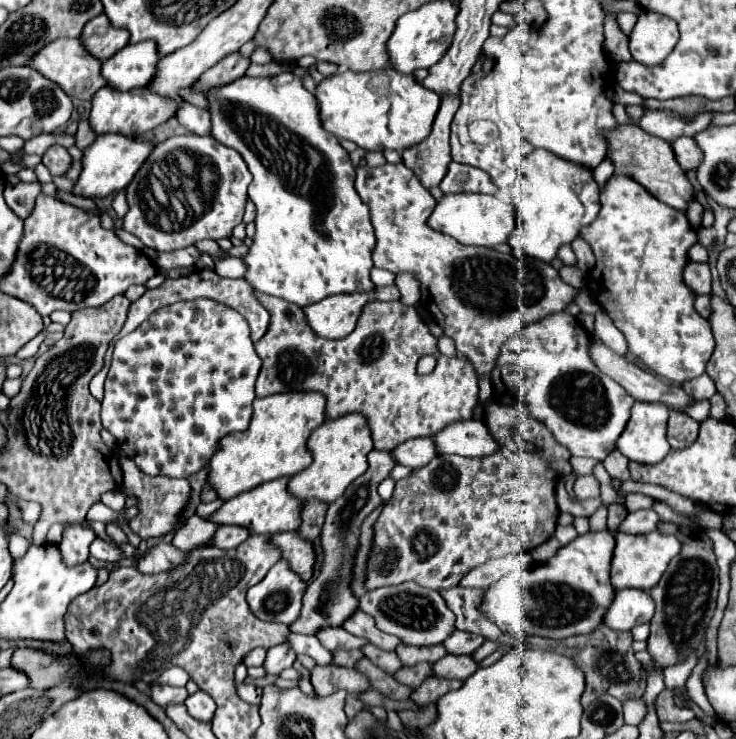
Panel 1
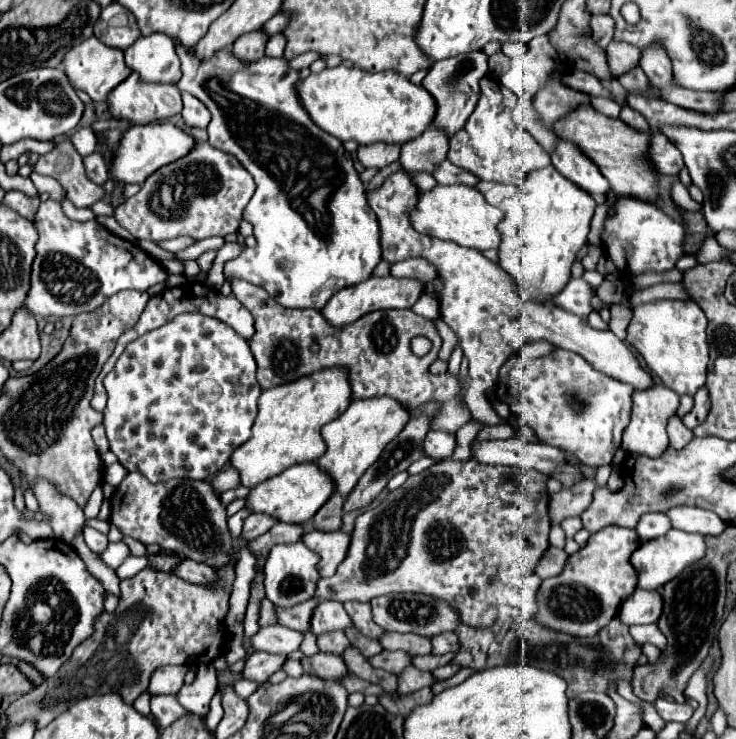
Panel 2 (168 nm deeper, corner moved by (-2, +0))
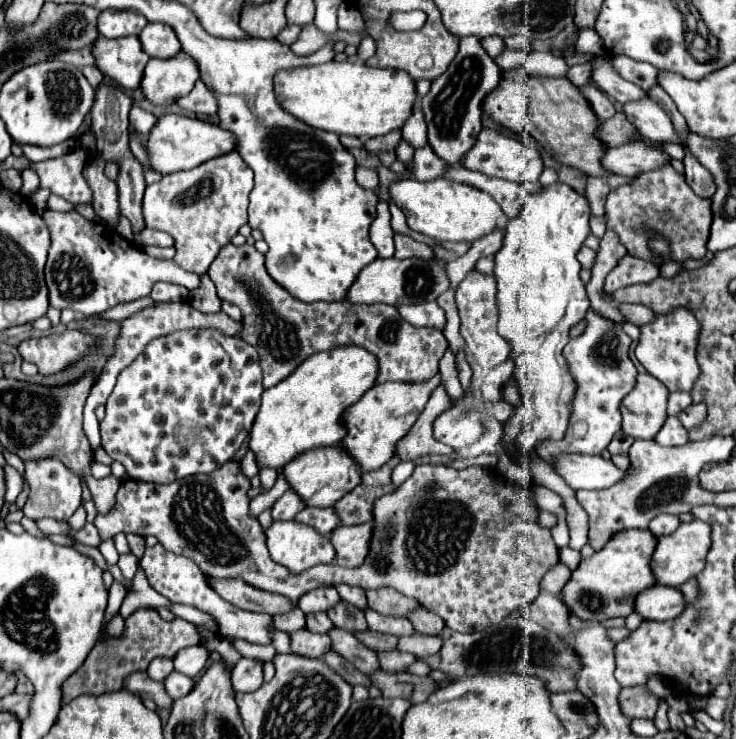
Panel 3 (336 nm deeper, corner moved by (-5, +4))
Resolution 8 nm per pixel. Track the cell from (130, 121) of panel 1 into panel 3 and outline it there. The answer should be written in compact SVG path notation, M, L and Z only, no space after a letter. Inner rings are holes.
M180 51L174 59L150 59L140 89L144 97L154 105L170 105L188 95L198 81L198 67Z

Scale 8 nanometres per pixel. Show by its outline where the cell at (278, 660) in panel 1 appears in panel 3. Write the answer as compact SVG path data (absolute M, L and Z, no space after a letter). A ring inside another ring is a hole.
M240 659L232 669L232 687L234 691L256 691L264 681L262 661L258 659Z

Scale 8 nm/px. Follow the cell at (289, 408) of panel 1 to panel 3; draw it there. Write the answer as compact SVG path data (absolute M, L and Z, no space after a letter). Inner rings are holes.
M348 345L312 355L288 379L266 389L248 445L256 455L258 469L280 469L304 451L336 445L346 435L340 415L348 403L342 397L350 397L350 405L356 403L374 385L376 371L378 365L372 353Z

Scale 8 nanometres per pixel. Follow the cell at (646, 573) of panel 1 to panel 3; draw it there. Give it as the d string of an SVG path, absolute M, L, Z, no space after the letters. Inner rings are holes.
M694 519L690 523L680 523L680 527L674 533L658 537L658 545L656 545L652 561L650 561L656 583L680 587L688 579L696 577L704 569L704 561L706 561L706 553L710 549L710 543L712 543L710 525L700 519Z

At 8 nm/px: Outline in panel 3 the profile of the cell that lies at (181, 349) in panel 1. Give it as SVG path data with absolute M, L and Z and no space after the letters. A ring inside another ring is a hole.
M204 329L204 331L174 331L172 335L162 335L160 339L152 339L152 343L148 343L148 347L144 347L144 351L138 355L138 359L134 359L124 371L120 371L118 383L106 401L106 417L104 417L104 421L100 421L102 449L114 461L120 461L126 467L126 473L136 481L170 483L174 479L182 479L182 477L196 475L196 473L212 473L216 467L222 467L222 463L232 459L234 453L240 449L242 441L248 437L250 427L254 423L254 417L260 409L262 393L264 393L264 387L262 387L260 359L256 359L256 351L252 351L252 347L248 347L248 343L244 343L244 339L224 335L216 329L212 329L212 331L208 331L208 329Z

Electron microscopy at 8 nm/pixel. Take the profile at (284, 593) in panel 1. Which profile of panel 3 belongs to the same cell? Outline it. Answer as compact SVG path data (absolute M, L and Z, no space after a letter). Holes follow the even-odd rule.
M274 521L272 527L266 531L266 543L268 543L268 551L274 563L280 563L282 567L288 567L288 571L292 571L294 575L298 575L300 571L306 571L314 565L320 563L332 563L334 561L334 547L330 545L328 537L316 533L312 527L300 525L296 521Z

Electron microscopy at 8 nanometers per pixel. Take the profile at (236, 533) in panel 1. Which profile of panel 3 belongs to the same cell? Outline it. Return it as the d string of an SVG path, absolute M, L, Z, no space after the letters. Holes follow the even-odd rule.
M286 491L274 505L272 505L272 519L294 519L298 511L302 511L306 505L294 491Z

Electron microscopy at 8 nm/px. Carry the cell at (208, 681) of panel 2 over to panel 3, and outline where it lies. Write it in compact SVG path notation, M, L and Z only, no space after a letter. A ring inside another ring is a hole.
M176 671L164 681L166 691L168 691L168 695L172 695L172 699L180 699L180 697L188 695L188 691L192 691L194 683L196 681L192 677L182 675L182 673L176 673Z

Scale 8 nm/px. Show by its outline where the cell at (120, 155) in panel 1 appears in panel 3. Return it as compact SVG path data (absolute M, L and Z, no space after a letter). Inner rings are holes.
M162 115L158 117L156 125L152 127L146 143L146 155L148 163L154 171L166 175L182 169L192 169L212 157L224 155L232 151L236 145L236 139L230 131L222 131L218 125L210 125L200 119L184 117L184 115Z

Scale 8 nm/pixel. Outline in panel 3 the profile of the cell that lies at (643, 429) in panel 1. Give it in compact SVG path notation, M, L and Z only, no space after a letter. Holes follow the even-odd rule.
M644 373L636 377L634 389L624 397L622 411L622 431L634 439L654 439L654 435L664 425L668 401L668 389Z

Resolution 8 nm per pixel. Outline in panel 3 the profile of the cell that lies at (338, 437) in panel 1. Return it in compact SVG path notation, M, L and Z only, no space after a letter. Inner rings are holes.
M440 375L426 383L382 383L368 389L360 401L350 405L342 413L342 427L346 429L346 437L340 441L340 447L356 459L362 473L374 471L390 461L394 453L394 445L402 439L410 427L416 423L420 411L424 409L430 391L440 383Z

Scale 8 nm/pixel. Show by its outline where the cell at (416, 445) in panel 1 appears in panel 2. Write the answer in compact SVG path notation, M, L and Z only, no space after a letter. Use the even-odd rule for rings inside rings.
M429 431L429 435L425 437L425 455L433 457L433 459L447 459L453 449L455 449L457 441L455 441L455 433L447 433L447 431Z

